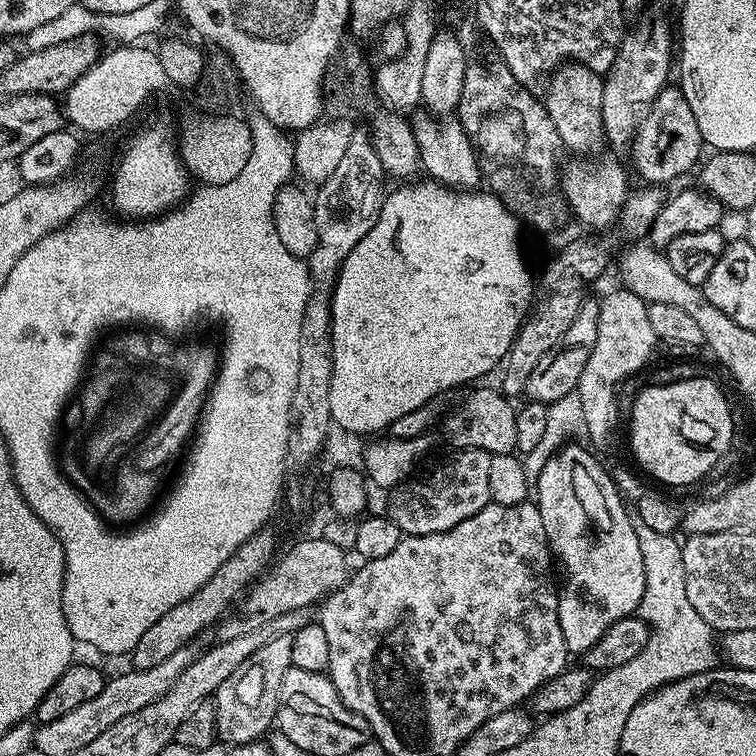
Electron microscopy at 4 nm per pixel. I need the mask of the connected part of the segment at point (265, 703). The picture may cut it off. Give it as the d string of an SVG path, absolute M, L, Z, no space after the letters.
M279 636L254 650L250 658L218 686L215 694L218 710L217 737L226 744L255 744L268 727L273 727L280 701L282 682L292 667L292 637Z

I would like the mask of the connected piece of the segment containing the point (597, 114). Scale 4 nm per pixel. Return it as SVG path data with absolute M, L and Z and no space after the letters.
M572 62L555 71L550 79L548 96L544 98L545 108L558 130L561 145L580 154L596 149L604 138L601 122L603 77L584 65Z

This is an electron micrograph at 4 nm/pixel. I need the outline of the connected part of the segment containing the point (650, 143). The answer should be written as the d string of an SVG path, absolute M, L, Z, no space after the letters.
M665 86L652 103L648 115L640 121L640 128L630 145L632 164L636 167L637 174L644 179L641 181L649 185L665 186L671 180L686 175L692 167L697 167L701 159L700 148L702 149L700 131L694 110L690 110L690 102L686 102L679 86Z

